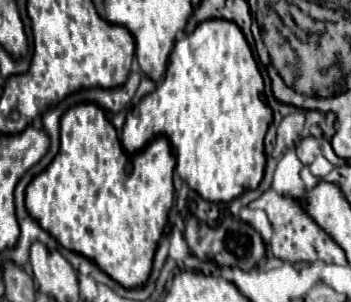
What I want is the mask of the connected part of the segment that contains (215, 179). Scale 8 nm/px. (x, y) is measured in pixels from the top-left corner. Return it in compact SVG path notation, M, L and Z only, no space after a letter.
M226 19L202 21L190 35L184 35L174 43L168 59L164 79L156 91L146 95L126 115L122 129L122 147L128 153L142 151L148 143L148 135L166 135L174 147L178 175L194 189L202 199L218 203L232 201L244 191L256 189L264 175L264 135L272 121L272 111L264 101L264 81L252 57L252 51L244 39L240 27Z

